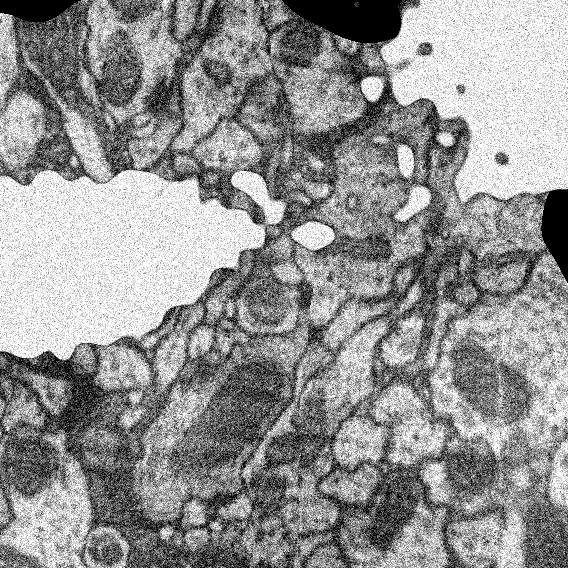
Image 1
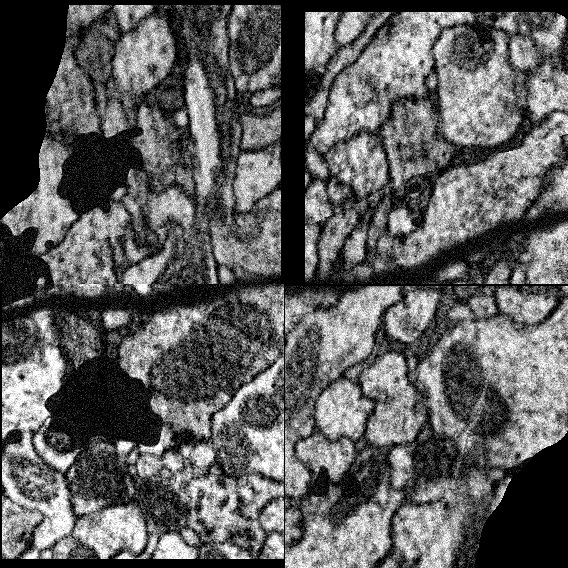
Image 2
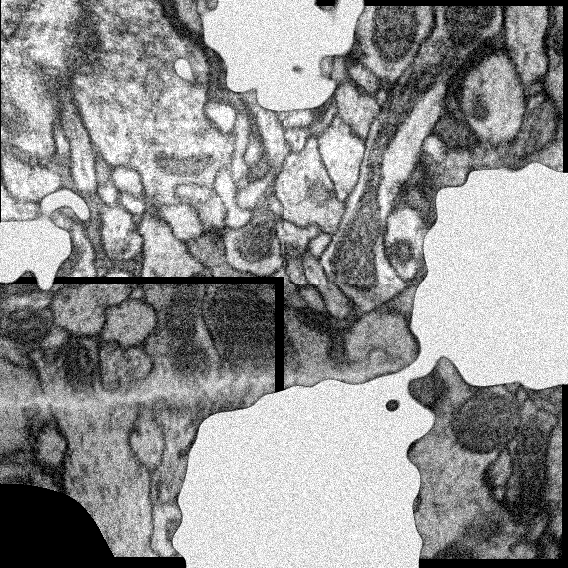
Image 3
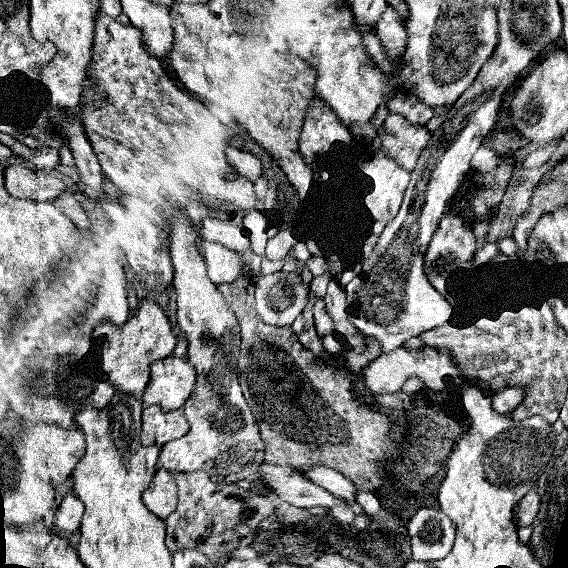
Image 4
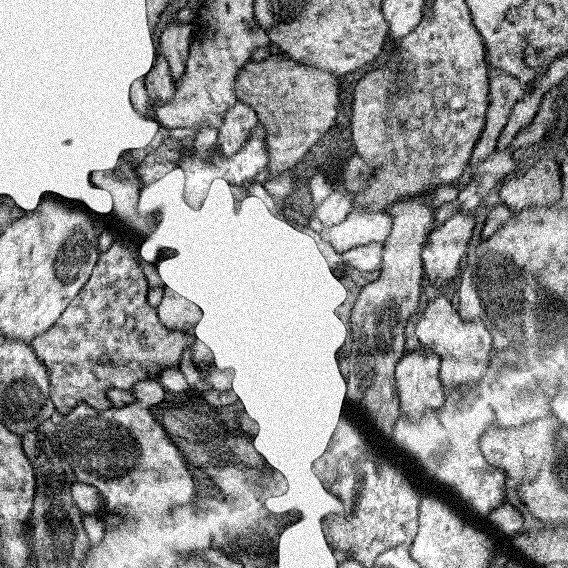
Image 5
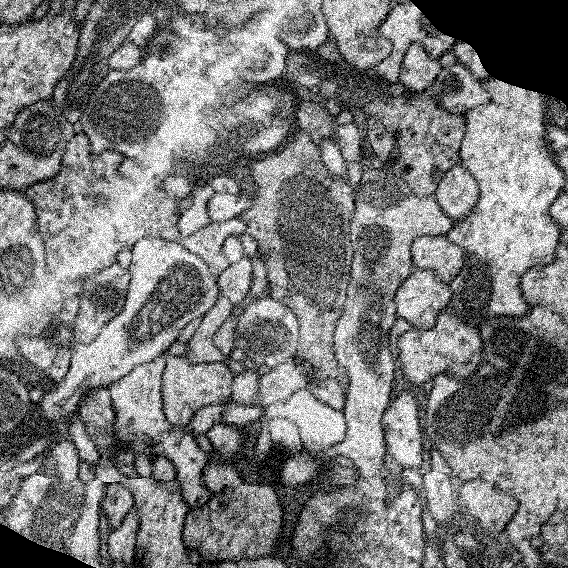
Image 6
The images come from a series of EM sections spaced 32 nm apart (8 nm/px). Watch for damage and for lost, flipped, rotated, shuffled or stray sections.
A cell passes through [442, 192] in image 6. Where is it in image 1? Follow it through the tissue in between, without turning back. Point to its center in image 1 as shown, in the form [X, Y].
[326, 561]

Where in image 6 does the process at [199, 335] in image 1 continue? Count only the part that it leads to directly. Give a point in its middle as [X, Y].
[233, 249]

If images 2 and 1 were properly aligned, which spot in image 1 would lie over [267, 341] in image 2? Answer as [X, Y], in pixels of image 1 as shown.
[281, 386]

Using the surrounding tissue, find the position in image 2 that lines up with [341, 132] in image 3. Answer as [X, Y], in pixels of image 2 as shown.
[269, 153]

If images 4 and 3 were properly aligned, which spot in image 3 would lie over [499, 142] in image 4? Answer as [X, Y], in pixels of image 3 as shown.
[449, 133]

